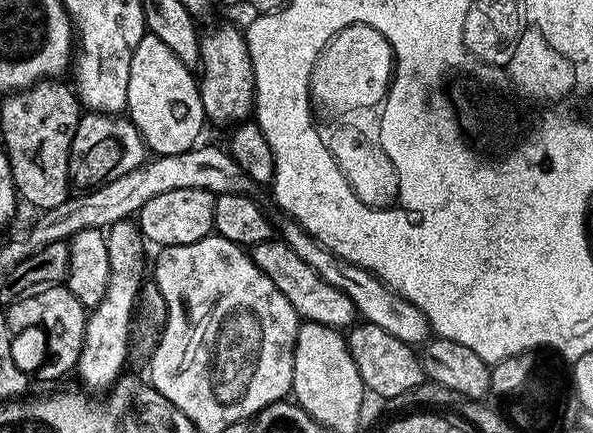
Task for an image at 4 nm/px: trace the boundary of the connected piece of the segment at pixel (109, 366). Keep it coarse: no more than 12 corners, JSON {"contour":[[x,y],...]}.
{"contour":[[132,219],[105,232],[107,294],[85,317],[75,376],[122,379],[147,244]]}

